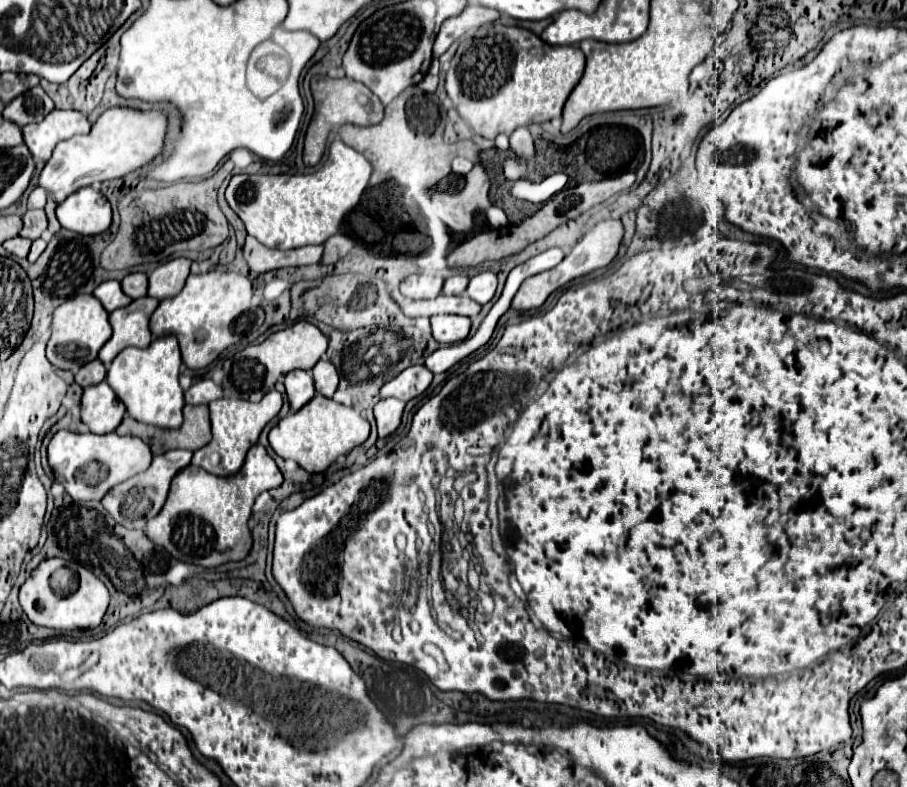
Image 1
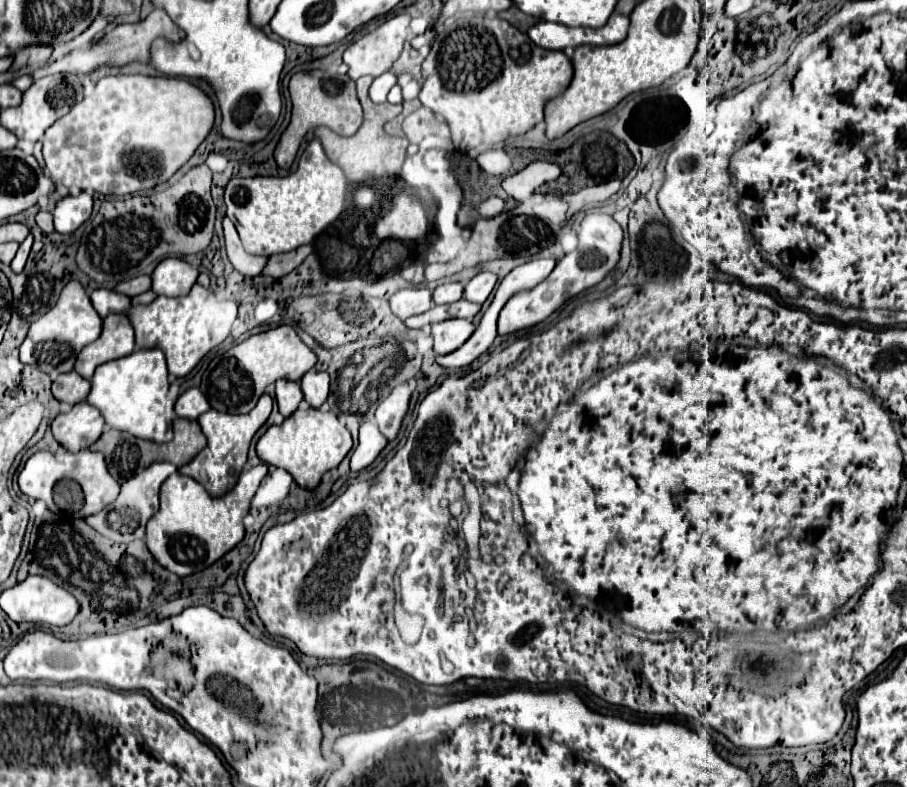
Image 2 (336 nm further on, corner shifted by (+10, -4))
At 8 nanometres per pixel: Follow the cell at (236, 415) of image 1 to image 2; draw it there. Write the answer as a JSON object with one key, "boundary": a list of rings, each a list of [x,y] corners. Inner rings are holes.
{"boundary":[[[266,393],[260,397],[258,405],[246,415],[230,415],[230,413],[220,413],[216,409],[206,411],[204,415],[198,417],[198,423],[202,427],[202,433],[208,439],[208,445],[190,463],[182,465],[178,471],[182,475],[196,479],[212,497],[220,497],[228,493],[236,485],[236,479],[246,463],[248,447],[254,433],[266,423],[266,419],[270,417],[270,411],[272,411],[272,399]]]}

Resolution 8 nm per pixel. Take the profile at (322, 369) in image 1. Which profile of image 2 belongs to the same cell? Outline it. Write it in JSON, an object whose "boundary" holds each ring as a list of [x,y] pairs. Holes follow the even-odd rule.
{"boundary":[[[308,371],[300,379],[300,385],[310,407],[320,407],[330,393],[330,377],[324,371]]]}

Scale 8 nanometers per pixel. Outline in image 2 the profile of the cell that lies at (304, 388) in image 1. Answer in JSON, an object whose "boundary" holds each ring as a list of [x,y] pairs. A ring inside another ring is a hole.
{"boundary":[[[276,381],[276,403],[284,417],[292,415],[302,401],[302,389],[296,381]]]}

